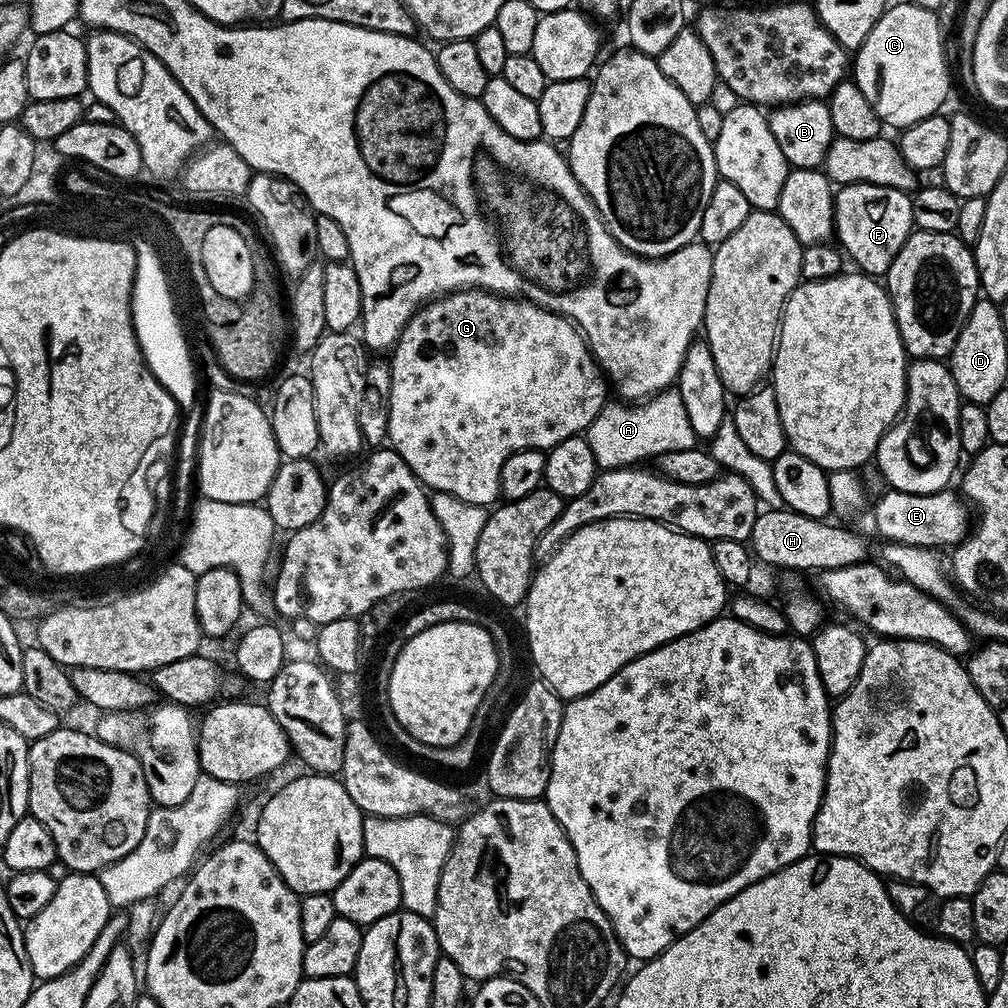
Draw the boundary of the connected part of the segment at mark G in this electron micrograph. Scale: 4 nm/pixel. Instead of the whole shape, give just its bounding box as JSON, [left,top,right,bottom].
[387,290,601,506]

